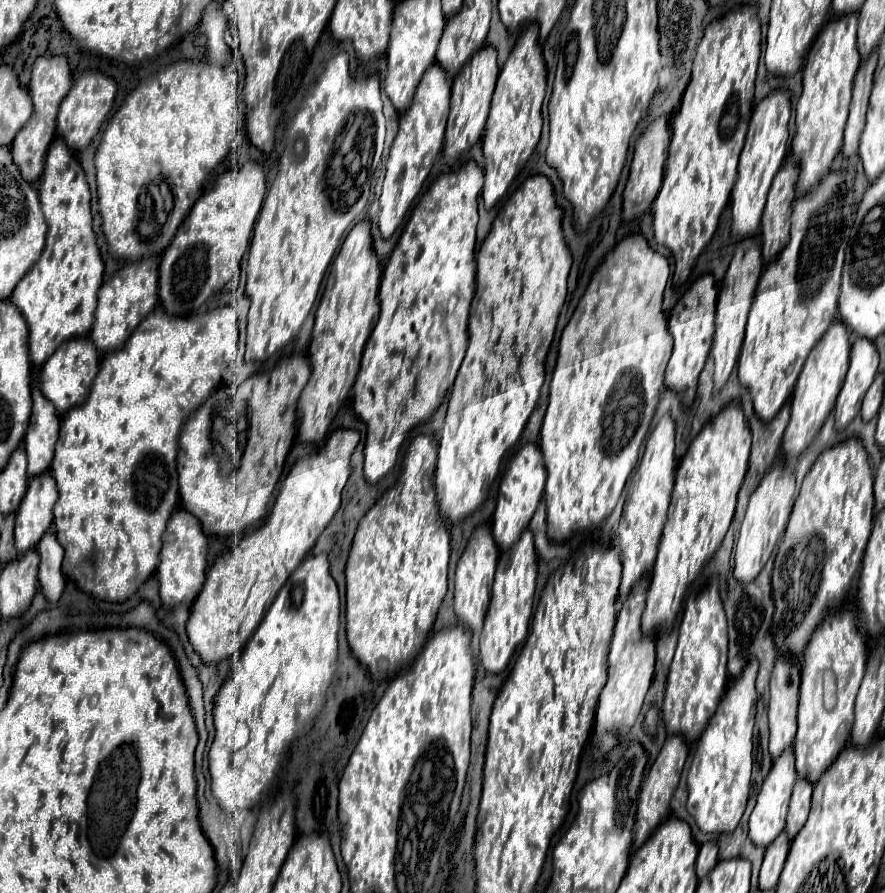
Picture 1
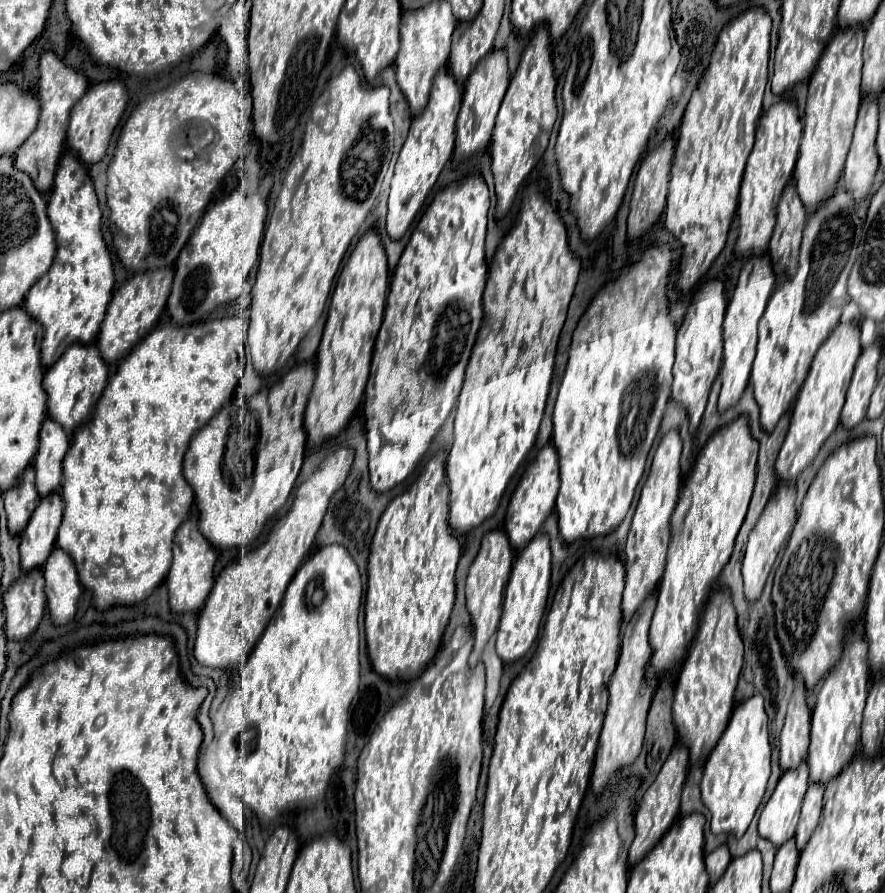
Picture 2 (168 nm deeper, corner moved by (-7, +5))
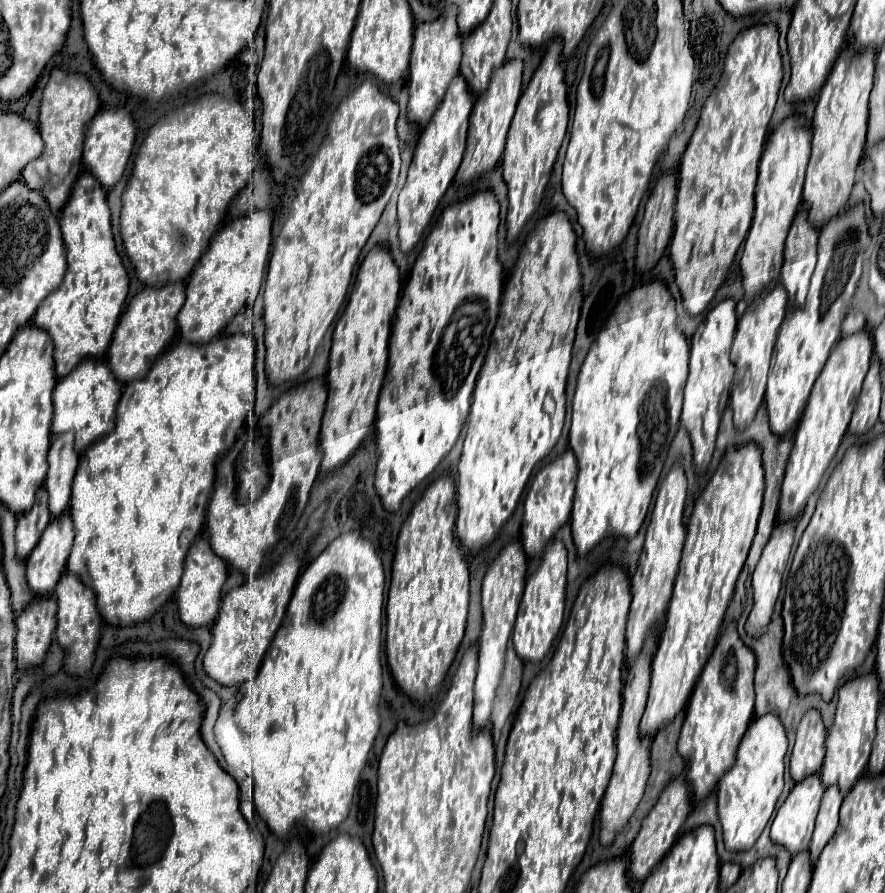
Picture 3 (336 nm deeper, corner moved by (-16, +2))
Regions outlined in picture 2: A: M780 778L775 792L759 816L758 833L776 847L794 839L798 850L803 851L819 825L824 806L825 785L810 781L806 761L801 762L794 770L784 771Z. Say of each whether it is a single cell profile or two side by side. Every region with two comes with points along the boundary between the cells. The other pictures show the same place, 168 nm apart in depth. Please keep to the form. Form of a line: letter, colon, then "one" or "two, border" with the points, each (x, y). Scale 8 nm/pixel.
A: two, border (810, 781), (807, 784), (807, 789), (802, 799), (794, 838)

